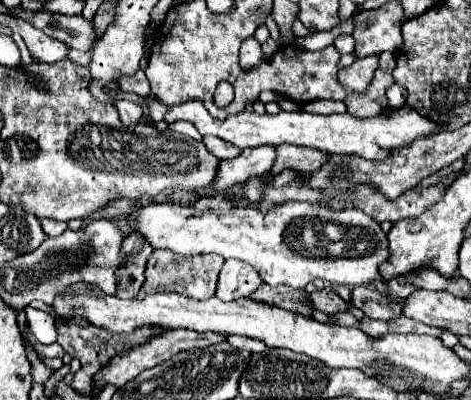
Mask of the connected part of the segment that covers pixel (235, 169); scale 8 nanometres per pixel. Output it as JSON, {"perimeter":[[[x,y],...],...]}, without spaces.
{"perimeter":[[[261,146],[261,148],[247,148],[241,156],[233,160],[221,160],[219,174],[217,174],[217,192],[229,188],[237,182],[245,182],[249,176],[259,176],[271,170],[275,162],[275,148]]]}

